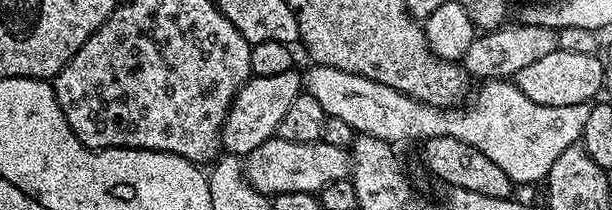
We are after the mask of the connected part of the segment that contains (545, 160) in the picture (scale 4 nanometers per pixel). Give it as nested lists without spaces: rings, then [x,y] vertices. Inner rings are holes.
[[[321,64],[303,69],[302,88],[320,103],[325,117],[342,118],[342,122],[352,127],[353,133],[389,142],[420,142],[439,136],[453,136],[458,138],[458,142],[466,142],[474,146],[474,150],[480,150],[516,186],[543,181],[547,177],[550,166],[554,166],[562,150],[580,140],[586,117],[592,109],[591,103],[538,106],[530,102],[530,98],[526,98],[526,94],[522,94],[511,79],[481,83],[463,106],[435,108],[390,86],[382,86],[382,82]]]

